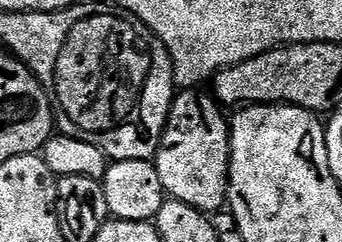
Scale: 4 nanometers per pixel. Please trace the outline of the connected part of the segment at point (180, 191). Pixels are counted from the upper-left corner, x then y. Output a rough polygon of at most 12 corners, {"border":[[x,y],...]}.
{"border":[[173,96],[154,164],[171,200],[228,200],[230,121],[215,96]]}

